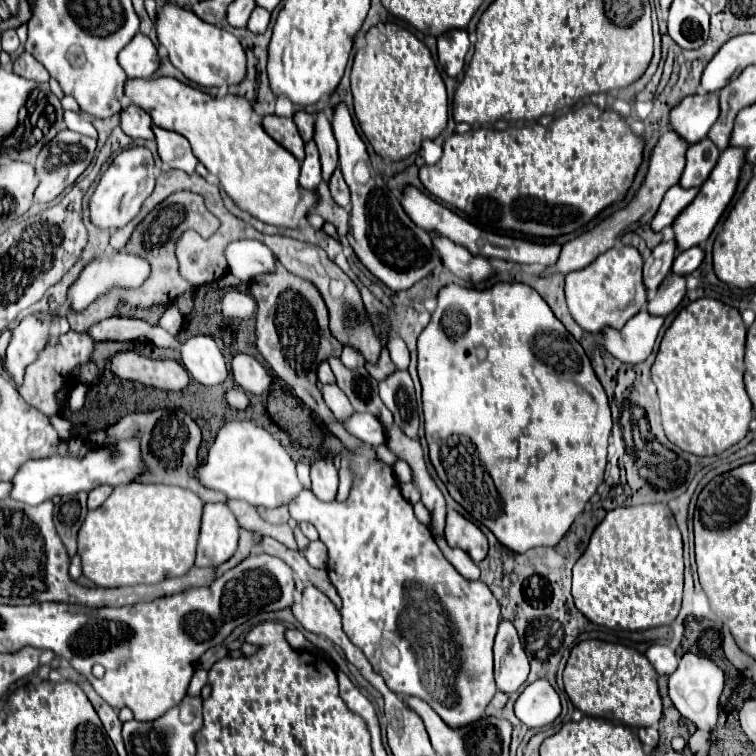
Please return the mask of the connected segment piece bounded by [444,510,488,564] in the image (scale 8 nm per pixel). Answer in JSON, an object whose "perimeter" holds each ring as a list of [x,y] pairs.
{"perimeter":[[[448,510],[444,536],[448,546],[462,548],[476,564],[480,564],[488,556],[488,540],[482,530],[474,522],[460,516],[456,510]]]}

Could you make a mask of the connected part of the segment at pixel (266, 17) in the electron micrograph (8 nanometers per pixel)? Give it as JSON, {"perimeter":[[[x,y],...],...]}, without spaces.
{"perimeter":[[[256,8],[248,20],[248,30],[252,30],[254,34],[264,34],[270,22],[270,12],[266,8]]]}

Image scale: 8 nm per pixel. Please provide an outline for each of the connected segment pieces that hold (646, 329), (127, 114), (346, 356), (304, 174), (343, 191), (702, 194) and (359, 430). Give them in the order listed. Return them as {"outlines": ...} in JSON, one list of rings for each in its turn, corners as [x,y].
{"outlines":[[[[642,308],[636,316],[632,316],[624,324],[624,328],[616,330],[616,328],[608,326],[600,332],[600,338],[602,338],[604,348],[620,362],[640,364],[652,354],[654,342],[662,328],[662,322],[664,322],[664,318],[650,316]]],[[[130,104],[122,110],[120,114],[120,126],[122,130],[130,136],[130,138],[146,138],[146,140],[154,140],[154,132],[152,132],[152,118],[148,116],[148,112],[144,112],[142,108]]],[[[344,344],[340,360],[342,360],[342,364],[346,364],[346,368],[360,368],[360,366],[364,366],[364,356],[360,354],[360,350],[356,350],[350,344]]],[[[308,142],[306,144],[306,158],[302,162],[302,172],[300,172],[300,186],[306,190],[316,190],[320,182],[322,182],[322,174],[320,174],[318,148],[314,142]]],[[[336,170],[336,172],[332,174],[330,192],[332,192],[332,198],[334,198],[334,202],[336,202],[338,206],[350,210],[350,190],[348,190],[348,186],[346,186],[340,170]]],[[[726,148],[720,154],[716,168],[708,176],[708,180],[702,184],[698,196],[680,212],[680,216],[672,224],[674,240],[676,240],[676,246],[678,246],[680,252],[684,252],[684,250],[688,250],[692,246],[700,246],[710,236],[710,232],[714,230],[716,222],[720,220],[722,212],[726,210],[726,206],[730,204],[730,200],[734,196],[742,164],[744,164],[744,152],[740,152],[740,148]]],[[[354,412],[344,420],[344,428],[366,444],[384,444],[384,428],[372,414]]]]}

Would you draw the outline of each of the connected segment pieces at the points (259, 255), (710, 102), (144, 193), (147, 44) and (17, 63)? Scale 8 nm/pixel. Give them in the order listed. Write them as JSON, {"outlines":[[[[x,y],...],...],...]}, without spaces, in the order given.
{"outlines":[[[[236,240],[226,246],[224,256],[228,260],[228,270],[242,282],[248,282],[256,274],[272,272],[274,254],[260,240]]],[[[716,92],[692,94],[670,110],[670,126],[682,140],[686,140],[688,144],[696,144],[706,138],[718,114],[720,108]]],[[[132,146],[122,150],[112,164],[108,166],[108,170],[102,174],[90,202],[88,202],[88,210],[90,210],[90,222],[100,228],[100,230],[118,230],[124,228],[132,218],[138,216],[144,200],[152,194],[154,190],[154,160],[150,150],[142,148],[142,146]]],[[[138,32],[130,40],[130,44],[120,50],[118,64],[122,66],[128,78],[150,78],[156,72],[160,58],[152,40]]],[[[22,52],[16,60],[14,60],[14,72],[22,78],[28,78],[28,80],[34,80],[34,82],[48,82],[48,72],[46,68],[32,58],[32,54],[28,52]]]]}

